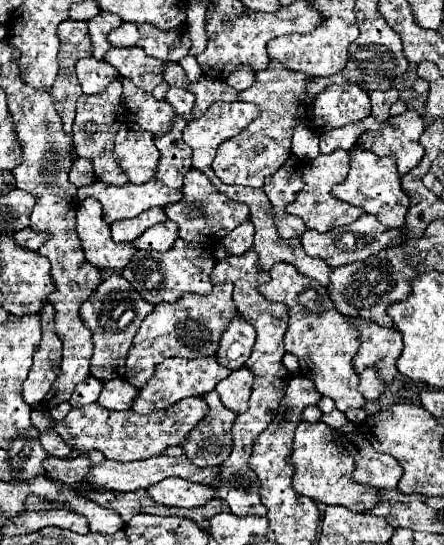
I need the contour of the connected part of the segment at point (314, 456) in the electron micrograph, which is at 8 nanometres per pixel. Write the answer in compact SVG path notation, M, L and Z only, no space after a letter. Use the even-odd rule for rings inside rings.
M298 423L294 431L292 453L286 461L294 467L292 485L298 495L306 495L326 505L342 505L356 513L372 509L378 503L374 487L360 485L350 479L354 471L354 459L348 455L342 441L336 437L336 433L332 433L332 429L326 423Z

